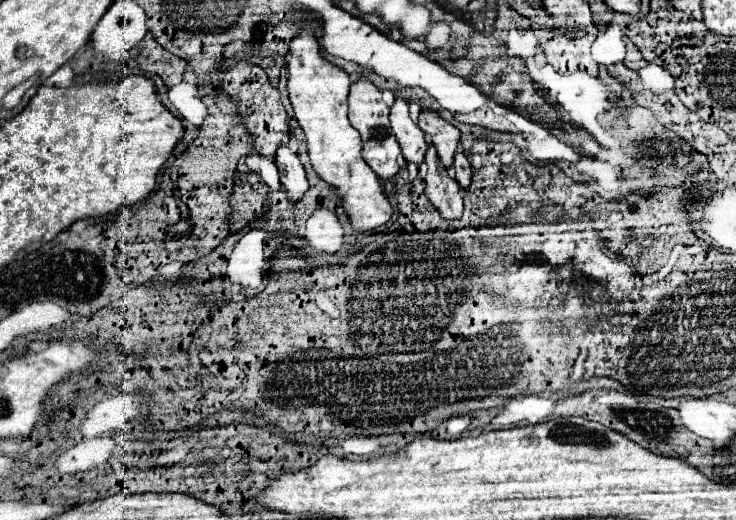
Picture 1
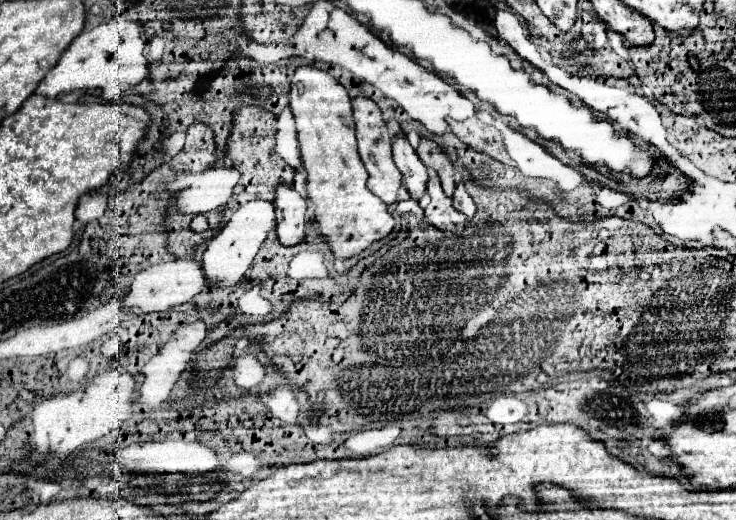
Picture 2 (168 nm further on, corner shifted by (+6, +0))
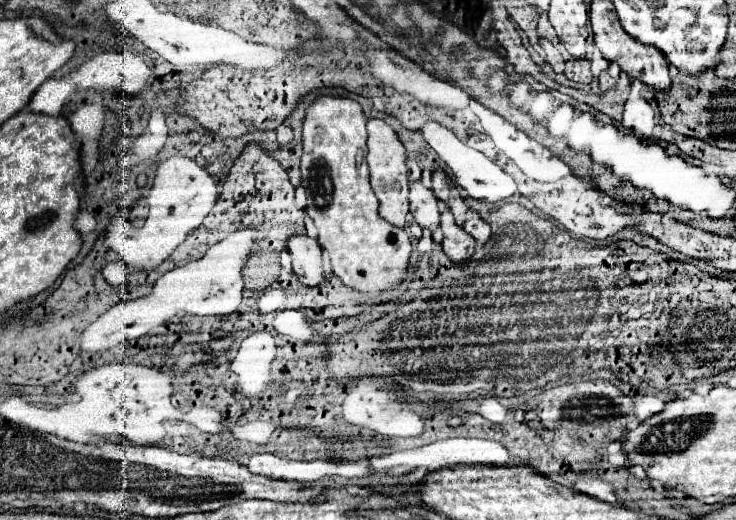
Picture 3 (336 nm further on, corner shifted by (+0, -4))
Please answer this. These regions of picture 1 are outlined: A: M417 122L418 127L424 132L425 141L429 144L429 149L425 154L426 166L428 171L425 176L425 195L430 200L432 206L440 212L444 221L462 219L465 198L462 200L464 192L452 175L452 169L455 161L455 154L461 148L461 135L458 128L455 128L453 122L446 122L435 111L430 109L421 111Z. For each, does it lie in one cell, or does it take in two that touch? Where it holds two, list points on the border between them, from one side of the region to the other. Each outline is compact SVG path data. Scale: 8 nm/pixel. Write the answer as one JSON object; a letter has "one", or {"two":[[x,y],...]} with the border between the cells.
{"A":{"two":[[429,145],[435,150],[436,156],[443,167],[451,171]]}}

